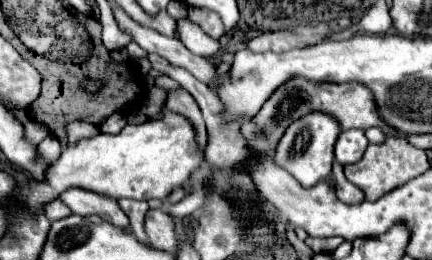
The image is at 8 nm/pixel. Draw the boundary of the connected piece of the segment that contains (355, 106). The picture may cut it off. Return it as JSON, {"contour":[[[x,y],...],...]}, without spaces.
{"contour":[[[295,76],[291,80],[287,80],[285,84],[281,84],[263,104],[263,108],[257,114],[257,124],[243,124],[241,132],[245,132],[245,138],[249,140],[249,144],[253,144],[253,148],[261,148],[261,152],[271,152],[279,138],[283,136],[285,128],[297,120],[299,116],[311,112],[311,110],[325,110],[331,116],[337,116],[337,120],[341,120],[341,128],[343,130],[351,130],[351,128],[359,128],[359,130],[367,130],[371,126],[381,128],[387,136],[399,136],[381,116],[377,110],[377,104],[373,100],[373,94],[369,92],[369,88],[365,88],[363,84],[357,82],[345,82],[345,84],[331,84],[331,82],[311,82],[305,80],[301,76]]]}

